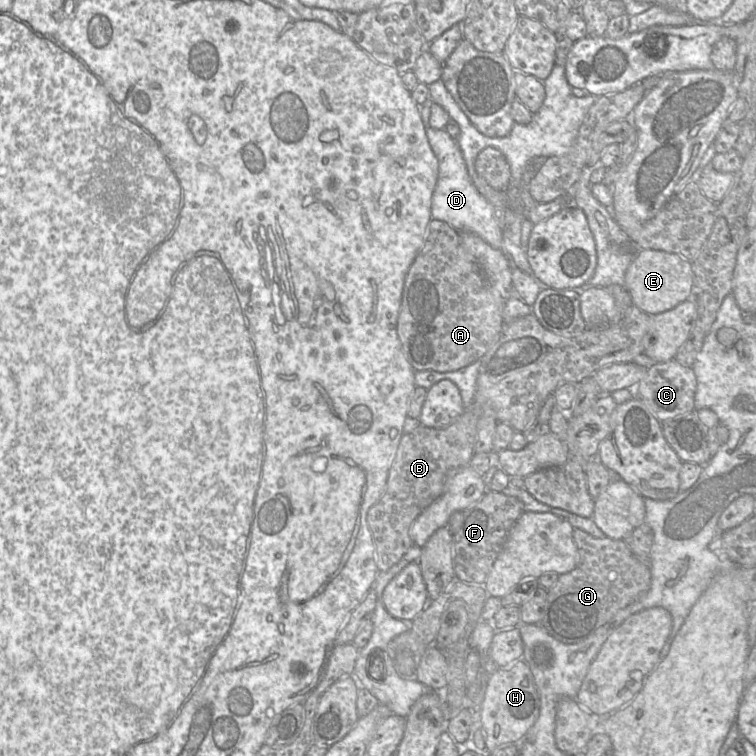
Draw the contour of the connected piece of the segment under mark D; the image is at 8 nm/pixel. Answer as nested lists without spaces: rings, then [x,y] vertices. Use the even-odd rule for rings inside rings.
[[[430,102],[418,107],[428,143],[438,162],[438,178],[431,203],[432,219],[444,221],[459,232],[475,233],[493,248],[502,250],[502,229],[496,211],[472,182],[456,140],[445,129],[430,126]]]

